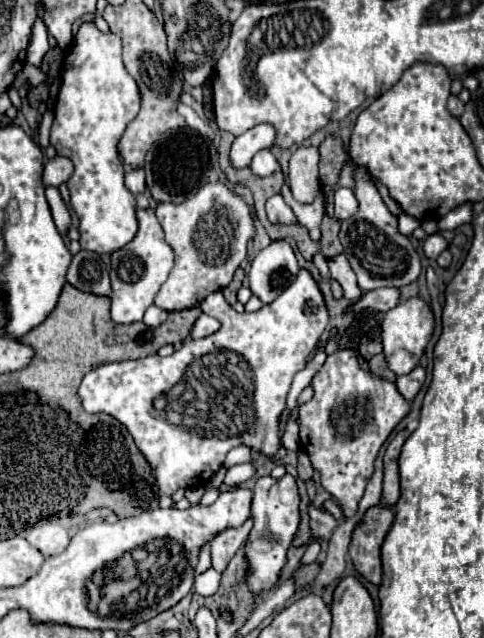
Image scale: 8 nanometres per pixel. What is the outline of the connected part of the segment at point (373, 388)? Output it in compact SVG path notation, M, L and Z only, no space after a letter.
M355 350L327 356L311 386L315 388L315 396L299 410L299 446L309 454L323 488L337 498L345 518L351 518L373 474L379 448L409 414L411 404L399 394L395 384L377 378Z

